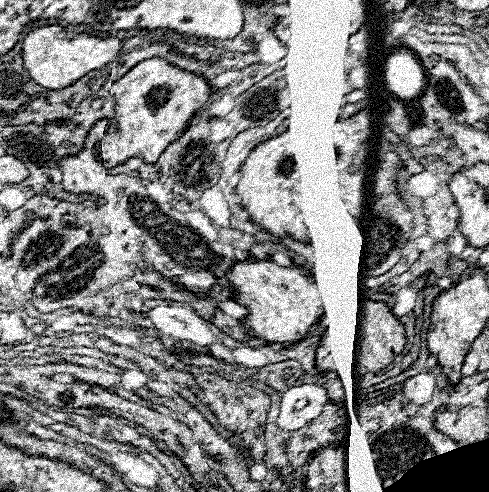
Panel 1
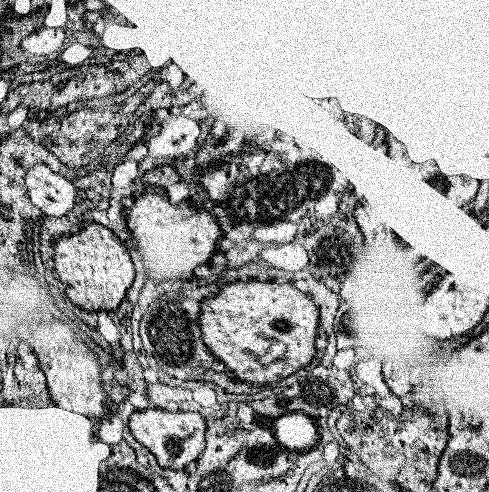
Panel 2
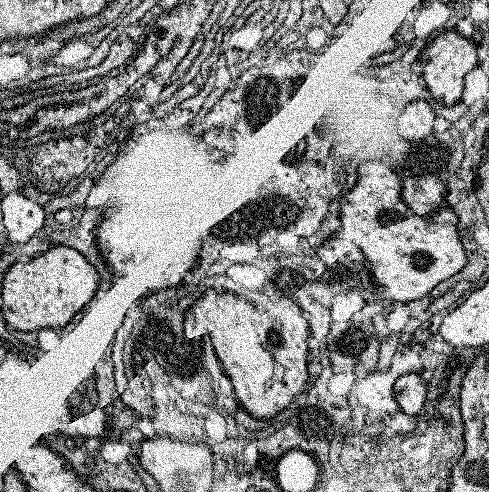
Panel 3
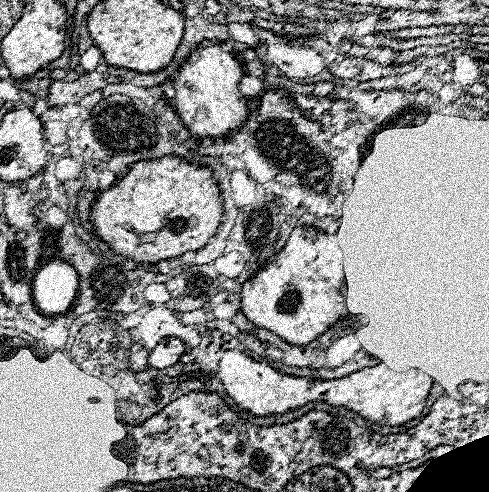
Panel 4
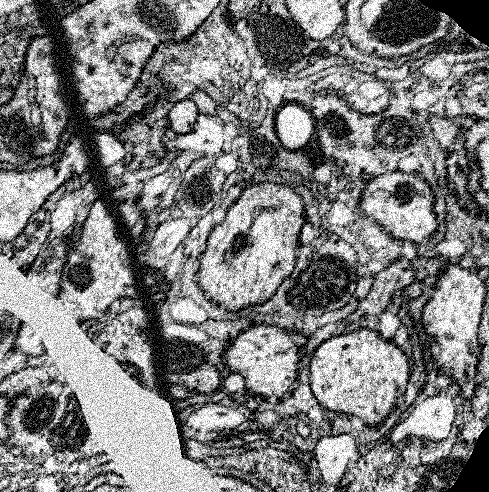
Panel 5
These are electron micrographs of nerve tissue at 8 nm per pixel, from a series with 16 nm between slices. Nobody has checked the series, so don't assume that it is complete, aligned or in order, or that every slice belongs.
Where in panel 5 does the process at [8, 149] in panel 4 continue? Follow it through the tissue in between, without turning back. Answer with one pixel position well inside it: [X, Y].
[400, 202]

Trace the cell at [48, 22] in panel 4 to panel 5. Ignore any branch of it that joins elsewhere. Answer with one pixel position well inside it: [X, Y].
[452, 314]

